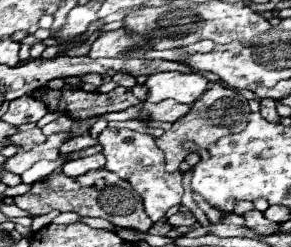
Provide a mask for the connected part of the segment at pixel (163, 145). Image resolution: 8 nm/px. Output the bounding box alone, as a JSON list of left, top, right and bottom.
[156,84,250,170]

